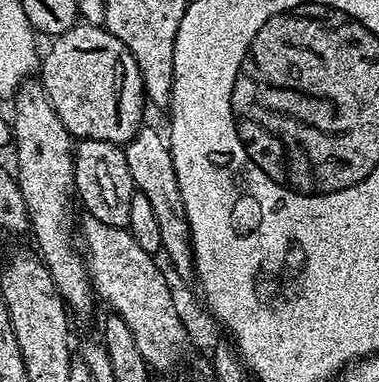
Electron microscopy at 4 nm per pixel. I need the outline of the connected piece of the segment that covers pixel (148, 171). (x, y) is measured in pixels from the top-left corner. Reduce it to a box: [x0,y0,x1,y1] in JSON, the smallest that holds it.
[125,125,193,279]

